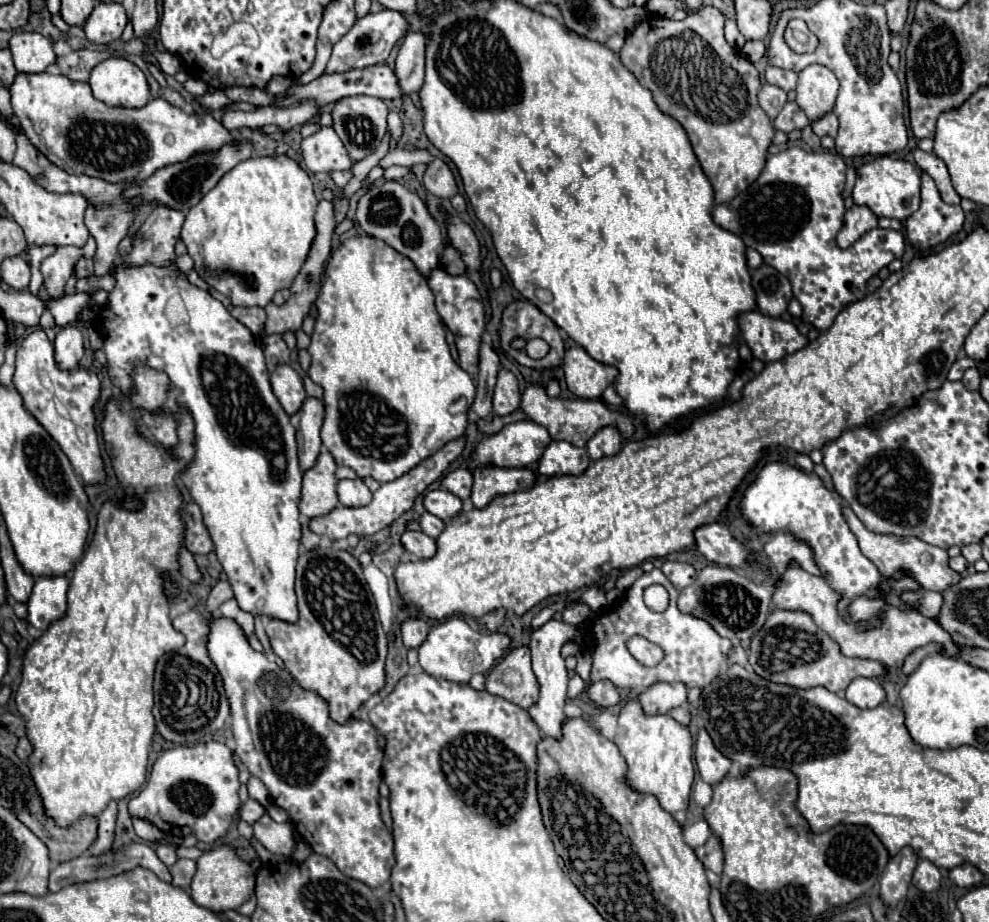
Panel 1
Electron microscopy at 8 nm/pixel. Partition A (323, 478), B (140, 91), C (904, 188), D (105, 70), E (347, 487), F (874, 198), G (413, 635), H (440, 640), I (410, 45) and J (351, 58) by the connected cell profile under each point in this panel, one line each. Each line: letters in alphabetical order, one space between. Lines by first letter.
A
B D
C F
E
G
H
I
J

